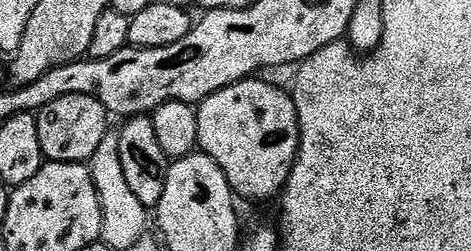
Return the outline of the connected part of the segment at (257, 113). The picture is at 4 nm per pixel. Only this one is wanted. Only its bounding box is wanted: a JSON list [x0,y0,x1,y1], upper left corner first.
[196,77,300,200]

